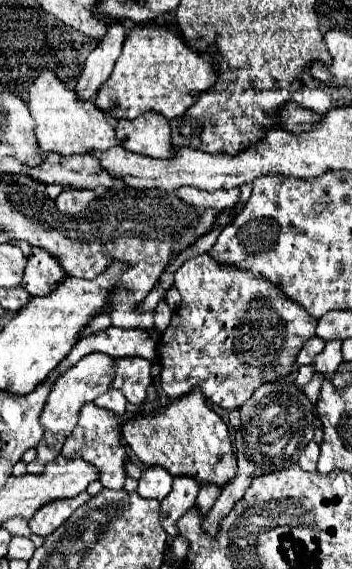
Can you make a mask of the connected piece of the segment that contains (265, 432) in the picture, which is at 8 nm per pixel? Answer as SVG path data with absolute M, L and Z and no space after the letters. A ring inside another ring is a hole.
M284 379L262 385L252 395L252 399L240 407L240 415L242 415L242 427L234 435L238 475L236 475L236 479L230 481L230 485L224 487L222 495L214 503L214 507L206 513L206 519L202 519L202 529L210 537L214 537L218 533L220 521L244 497L246 489L252 485L252 481L256 477L294 465L298 461L298 455L302 453L302 447L306 443L310 443L312 435L314 435L312 403L304 395L304 391L296 389L292 383L284 383ZM260 411L262 411L262 415L260 415Z

